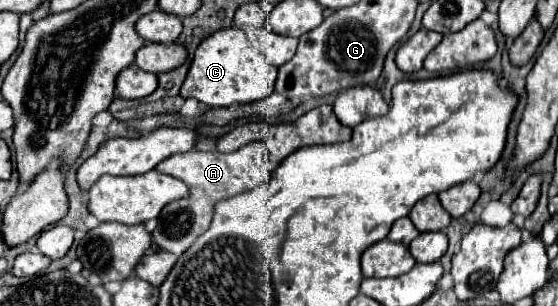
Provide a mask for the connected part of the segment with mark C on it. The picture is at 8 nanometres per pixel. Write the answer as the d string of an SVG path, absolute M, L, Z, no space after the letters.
M229 27L229 29L219 29L201 41L201 45L195 51L191 69L181 85L181 97L183 99L195 97L197 101L209 107L253 103L273 93L275 79L277 79L277 69L271 63L267 63L265 55L258 51L251 35L242 29Z

